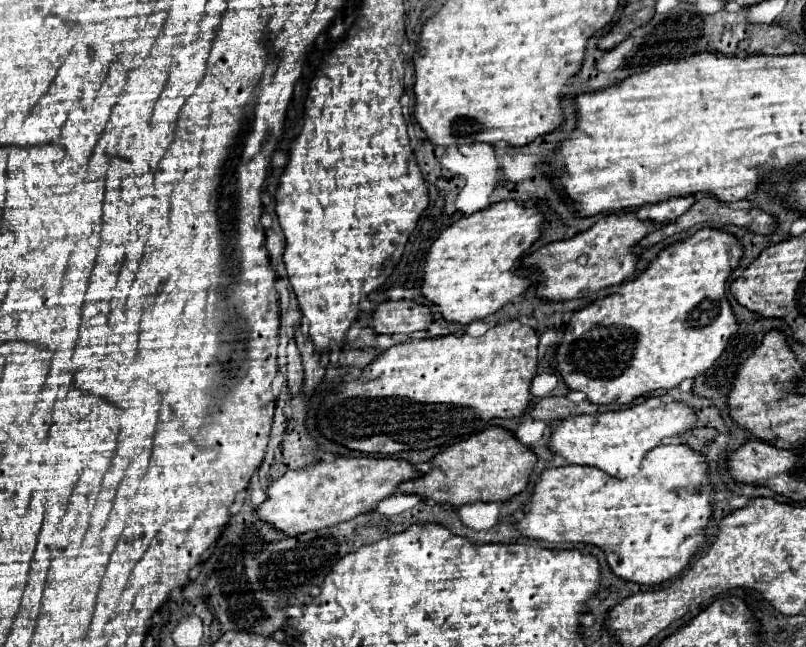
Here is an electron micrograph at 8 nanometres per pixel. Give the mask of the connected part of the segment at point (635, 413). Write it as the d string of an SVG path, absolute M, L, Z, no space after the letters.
M647 397L643 403L605 411L597 415L577 415L567 417L561 425L553 427L549 449L569 463L591 465L613 477L629 477L639 471L645 455L663 443L663 439L679 437L685 431L697 427L697 413L683 401L665 403L663 397Z

